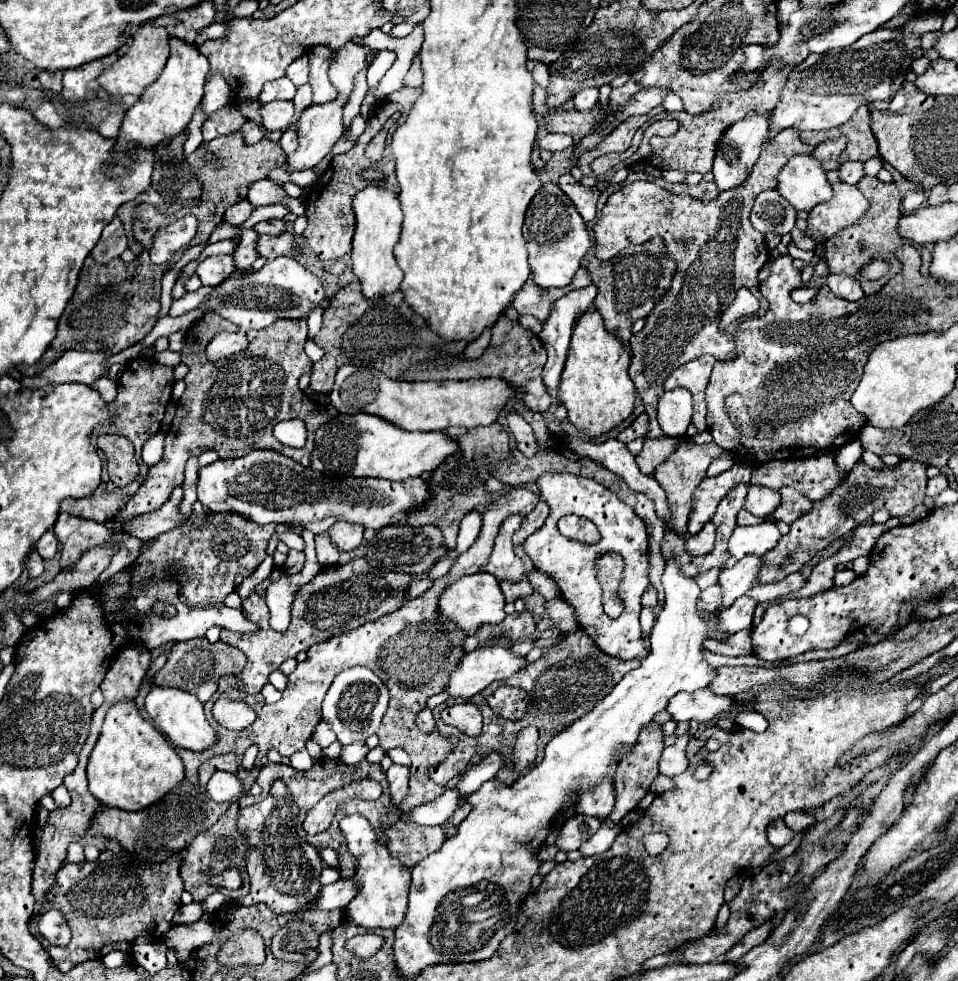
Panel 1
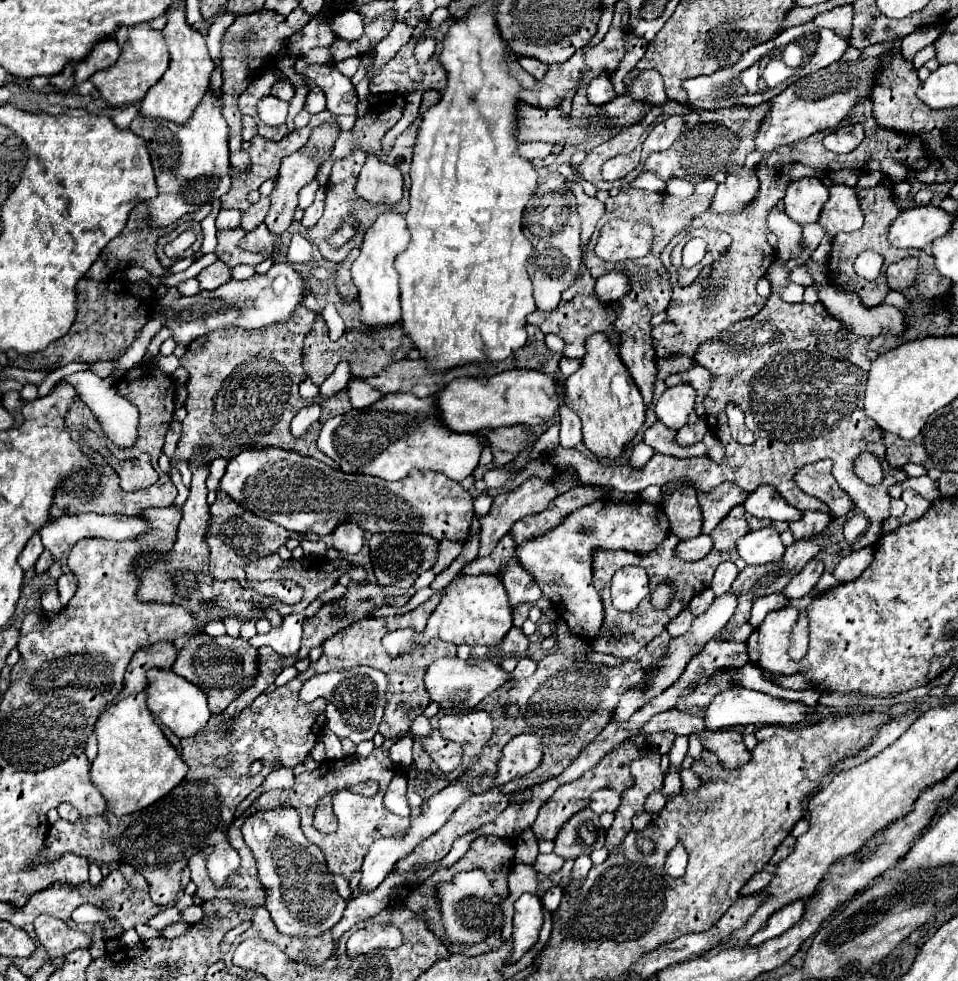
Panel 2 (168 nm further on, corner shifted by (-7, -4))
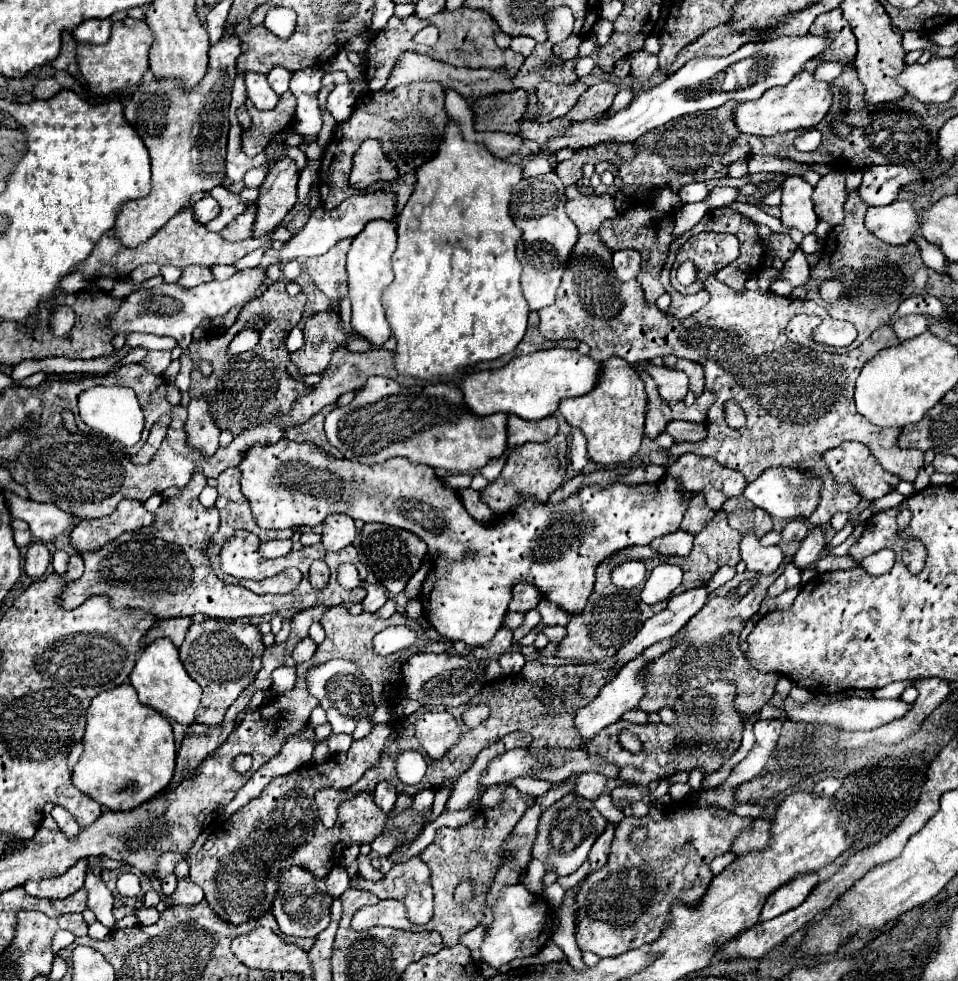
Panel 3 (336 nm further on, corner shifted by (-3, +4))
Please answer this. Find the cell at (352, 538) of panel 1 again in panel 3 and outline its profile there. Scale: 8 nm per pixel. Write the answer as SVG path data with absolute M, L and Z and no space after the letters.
M332 514L322 524L322 544L330 552L340 552L348 544L354 542L356 528L354 520L344 514Z

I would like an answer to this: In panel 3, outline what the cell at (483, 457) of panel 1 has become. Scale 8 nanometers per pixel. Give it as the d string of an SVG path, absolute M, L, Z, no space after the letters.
M518 416L508 418L508 448L520 446L524 442L546 442L558 432L556 416L548 416L538 422L528 422Z

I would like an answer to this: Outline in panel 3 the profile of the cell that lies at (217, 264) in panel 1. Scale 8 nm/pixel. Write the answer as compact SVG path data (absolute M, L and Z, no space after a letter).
M188 266L182 270L182 276L178 280L178 284L182 288L194 288L202 282L210 282L212 280L212 274L210 274L210 268L206 266Z

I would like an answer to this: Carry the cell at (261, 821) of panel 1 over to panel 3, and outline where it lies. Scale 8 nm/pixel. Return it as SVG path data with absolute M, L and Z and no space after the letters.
M292 866L288 872L280 874L278 894L272 904L272 914L276 916L278 926L286 936L294 938L318 936L330 924L330 906L332 898L326 892L324 880L314 878L308 870L302 870L298 866Z

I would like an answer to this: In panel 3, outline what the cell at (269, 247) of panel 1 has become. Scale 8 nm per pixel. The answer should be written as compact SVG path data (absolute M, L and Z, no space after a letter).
M248 204L248 208L230 222L230 240L240 242L250 238L254 228L254 218L256 218L256 206Z

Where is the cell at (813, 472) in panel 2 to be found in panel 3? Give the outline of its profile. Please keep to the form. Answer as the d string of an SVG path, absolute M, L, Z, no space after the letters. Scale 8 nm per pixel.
M844 442L838 448L828 450L824 460L836 482L850 482L856 492L870 502L892 492L900 482L898 476L882 470L878 460L860 442Z

